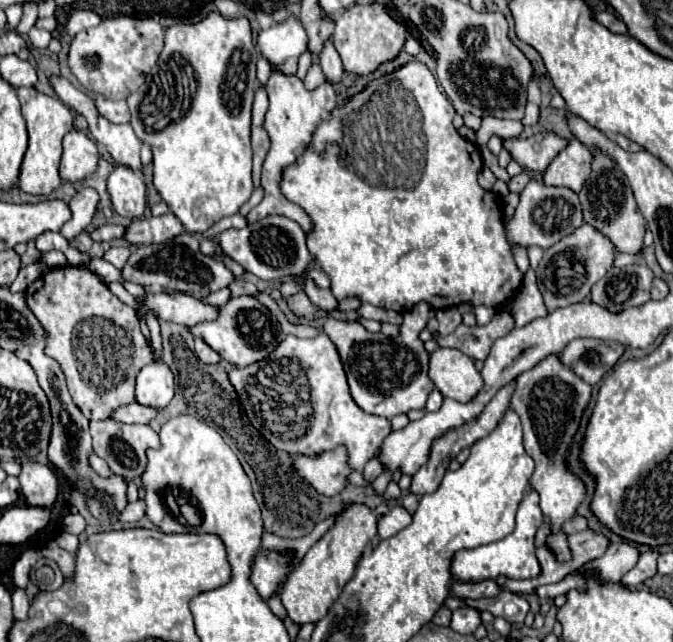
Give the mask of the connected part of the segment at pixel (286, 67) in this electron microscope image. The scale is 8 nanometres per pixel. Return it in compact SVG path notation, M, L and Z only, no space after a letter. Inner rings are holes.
M290 17L270 29L260 31L258 49L270 63L272 73L294 75L298 71L298 57L306 51L308 35L298 17Z

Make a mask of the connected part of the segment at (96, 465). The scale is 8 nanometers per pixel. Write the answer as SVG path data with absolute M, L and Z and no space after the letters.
M90 455L90 465L92 465L92 469L100 475L100 477L110 477L112 475L112 471L108 469L108 465L104 463L104 459L100 459L98 455Z

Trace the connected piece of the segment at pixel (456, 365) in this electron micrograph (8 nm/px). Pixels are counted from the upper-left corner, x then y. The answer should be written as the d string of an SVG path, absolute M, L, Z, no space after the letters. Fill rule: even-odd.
M442 347L430 355L430 379L444 397L460 403L472 401L484 387L474 361L458 349Z

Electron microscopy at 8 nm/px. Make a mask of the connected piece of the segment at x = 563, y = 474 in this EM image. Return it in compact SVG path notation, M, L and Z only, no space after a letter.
M550 355L542 359L534 369L524 371L516 377L516 391L510 401L510 407L520 415L524 427L524 449L536 461L530 489L540 493L540 509L544 517L552 523L552 535L548 537L548 545L560 561L570 559L568 539L560 531L560 527L564 521L576 515L576 507L586 497L584 483L566 469L564 457L580 427L580 419L590 401L590 393L592 387L588 383L584 383L568 367L564 367L558 355Z

